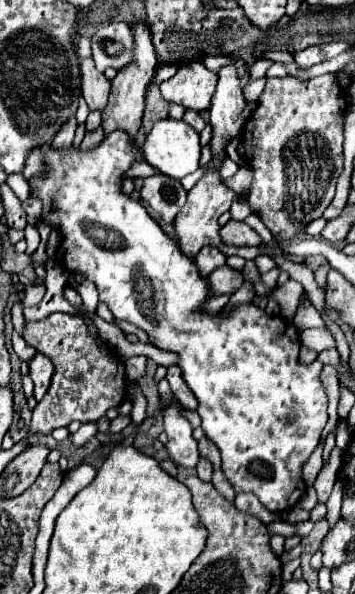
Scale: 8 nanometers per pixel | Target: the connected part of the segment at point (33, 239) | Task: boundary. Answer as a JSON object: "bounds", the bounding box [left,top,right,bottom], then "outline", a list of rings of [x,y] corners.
{"bounds":[25,224,41,254],"outline":[[[27,224],[27,228],[25,228],[25,242],[27,242],[27,254],[33,254],[33,252],[35,252],[35,248],[39,246],[39,242],[41,242],[37,226]]]}

